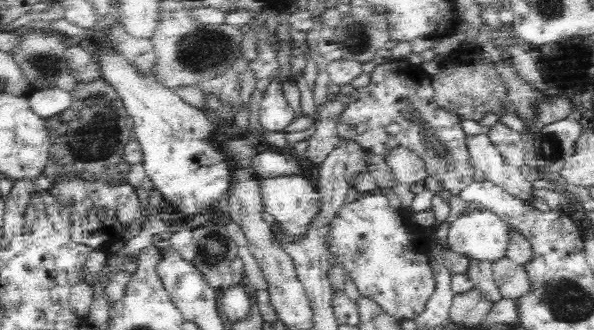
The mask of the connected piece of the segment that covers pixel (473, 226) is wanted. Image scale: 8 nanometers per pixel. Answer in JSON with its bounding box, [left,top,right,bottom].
[447,210,509,260]

